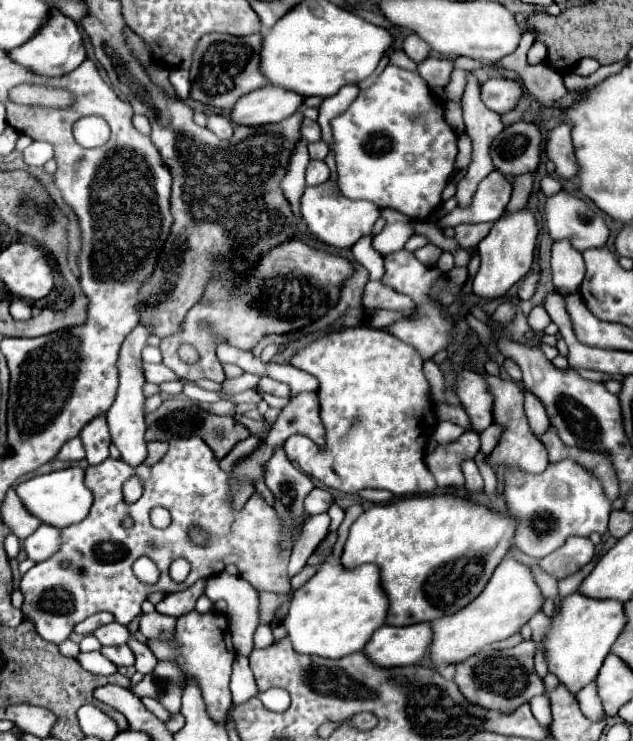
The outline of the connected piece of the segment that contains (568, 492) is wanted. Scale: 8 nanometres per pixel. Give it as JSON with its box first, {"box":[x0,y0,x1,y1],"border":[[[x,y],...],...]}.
{"box":[505,460,612,558],"border":[[[561,460],[557,464],[549,464],[541,474],[525,474],[521,470],[505,470],[505,506],[507,512],[517,520],[515,530],[515,546],[533,558],[545,558],[555,552],[569,536],[589,536],[591,532],[603,534],[607,530],[609,512],[612,512],[612,501],[605,498],[599,480],[589,474],[585,468],[573,460]]]}

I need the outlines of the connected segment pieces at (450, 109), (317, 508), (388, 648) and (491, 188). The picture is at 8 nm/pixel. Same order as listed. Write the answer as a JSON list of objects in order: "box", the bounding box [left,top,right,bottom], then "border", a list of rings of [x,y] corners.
[{"box":[444,101,465,132],"border":[[[448,101],[444,105],[445,119],[456,132],[464,132],[465,126],[462,116],[462,107],[459,103]]]},{"box":[305,488,333,514],"border":[[[315,488],[315,490],[311,490],[309,494],[307,494],[307,498],[305,498],[305,512],[307,514],[321,514],[321,512],[327,512],[327,508],[329,508],[329,504],[333,502],[333,496],[327,492],[327,490],[323,490],[323,488]]]},{"box":[363,624,431,668],"border":[[[411,624],[403,628],[381,626],[365,644],[363,654],[381,668],[401,668],[425,658],[431,642],[429,624]]]},{"box":[437,170,511,229],"border":[[[493,170],[487,178],[479,182],[479,188],[473,196],[473,204],[467,208],[456,207],[451,213],[437,222],[439,229],[454,228],[459,224],[479,224],[495,222],[507,208],[511,198],[511,182],[499,172]]]}]

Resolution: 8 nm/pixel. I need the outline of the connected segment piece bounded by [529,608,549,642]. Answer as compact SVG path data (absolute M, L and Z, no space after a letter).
M543 608L537 610L537 614L533 614L533 618L529 620L529 626L533 628L533 640L539 642L539 638L541 638L543 632L545 632L545 628L549 626L549 620L547 620L547 616L543 614Z

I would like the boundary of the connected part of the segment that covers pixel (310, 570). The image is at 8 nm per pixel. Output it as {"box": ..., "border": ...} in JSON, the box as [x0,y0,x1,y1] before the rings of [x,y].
{"box":[291,564,319,590],"border":[[[307,564],[299,574],[295,574],[295,576],[291,578],[291,588],[297,590],[299,586],[303,586],[303,584],[305,584],[317,570],[319,570],[319,566],[309,566],[309,564]]]}

